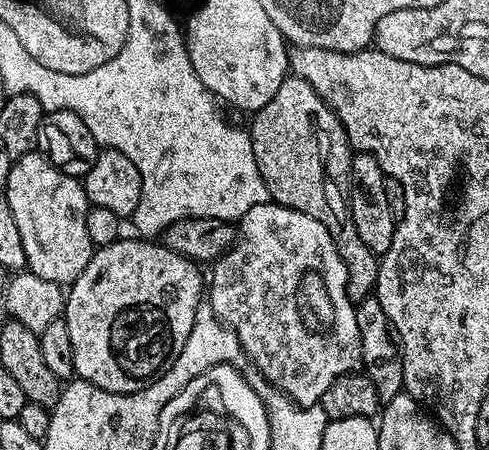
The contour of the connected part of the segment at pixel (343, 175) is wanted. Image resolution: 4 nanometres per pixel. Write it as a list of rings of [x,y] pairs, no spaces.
[[[288,76],[273,100],[254,111],[249,125],[253,156],[267,185],[270,201],[313,216],[329,232],[347,273],[347,295],[351,302],[372,297],[379,275],[380,255],[369,252],[351,219],[349,194],[345,187],[351,173],[353,151],[337,115],[305,80]]]

